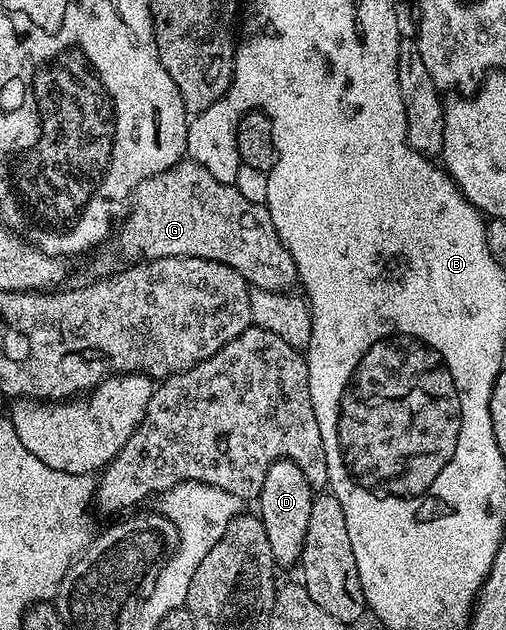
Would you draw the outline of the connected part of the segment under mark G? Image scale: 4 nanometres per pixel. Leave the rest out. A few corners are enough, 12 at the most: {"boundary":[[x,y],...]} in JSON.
{"boundary":[[201,163],[150,176],[118,226],[128,260],[221,262],[297,281],[268,207]]}

